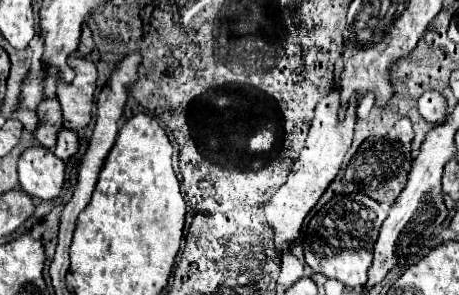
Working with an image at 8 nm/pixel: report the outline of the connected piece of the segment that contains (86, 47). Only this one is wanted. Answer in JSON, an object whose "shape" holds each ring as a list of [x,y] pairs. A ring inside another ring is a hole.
{"shape":[[[88,25],[82,27],[82,39],[80,39],[80,47],[76,51],[76,57],[88,57],[94,49],[94,41],[92,41],[92,31]]]}

